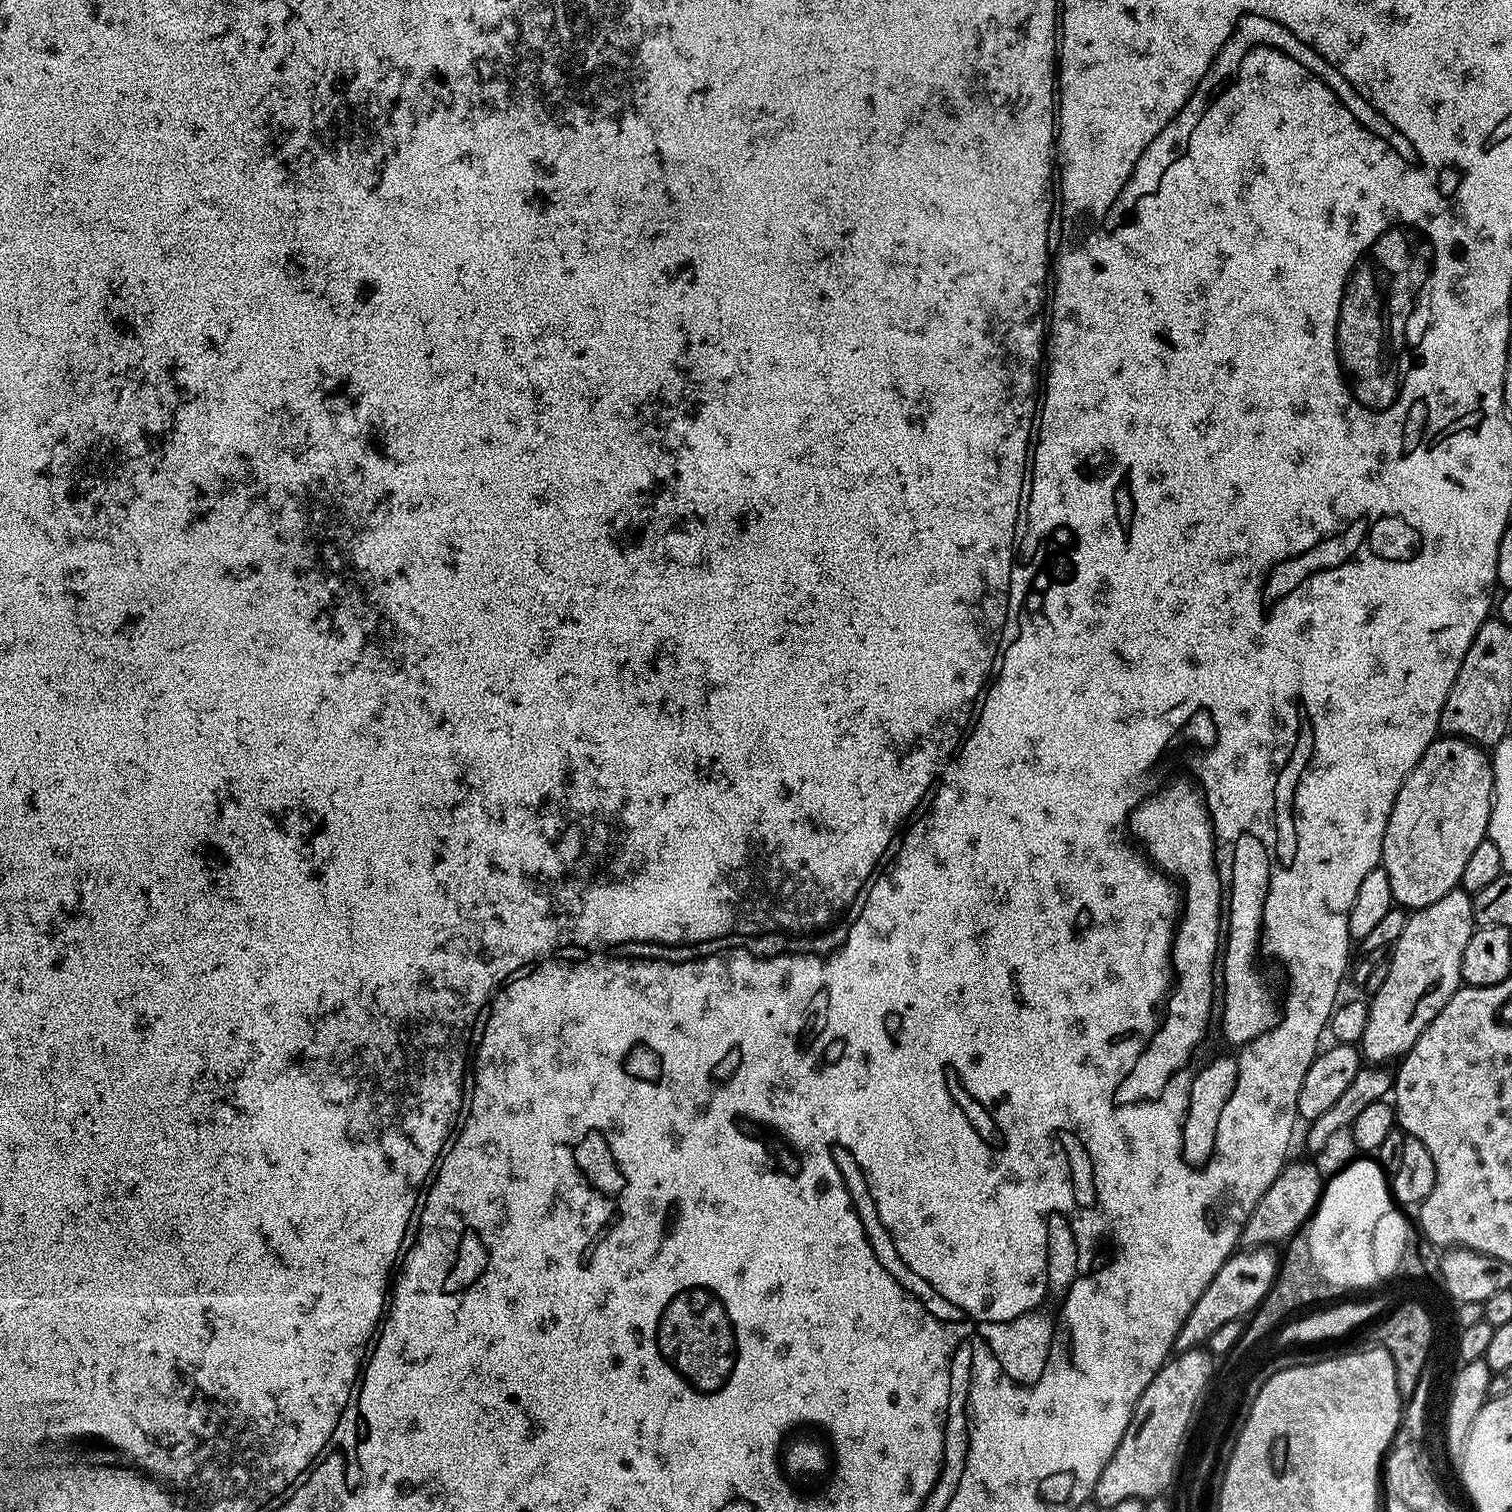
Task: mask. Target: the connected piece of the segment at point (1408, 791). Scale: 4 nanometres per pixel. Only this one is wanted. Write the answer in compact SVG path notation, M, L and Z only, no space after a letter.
M1431 744L1422 762L1418 762L1416 769L1406 778L1386 830L1382 866L1390 878L1393 901L1405 910L1410 904L1434 906L1434 902L1442 902L1446 894L1457 891L1471 856L1488 839L1490 818L1491 812L1436 812L1436 747Z

